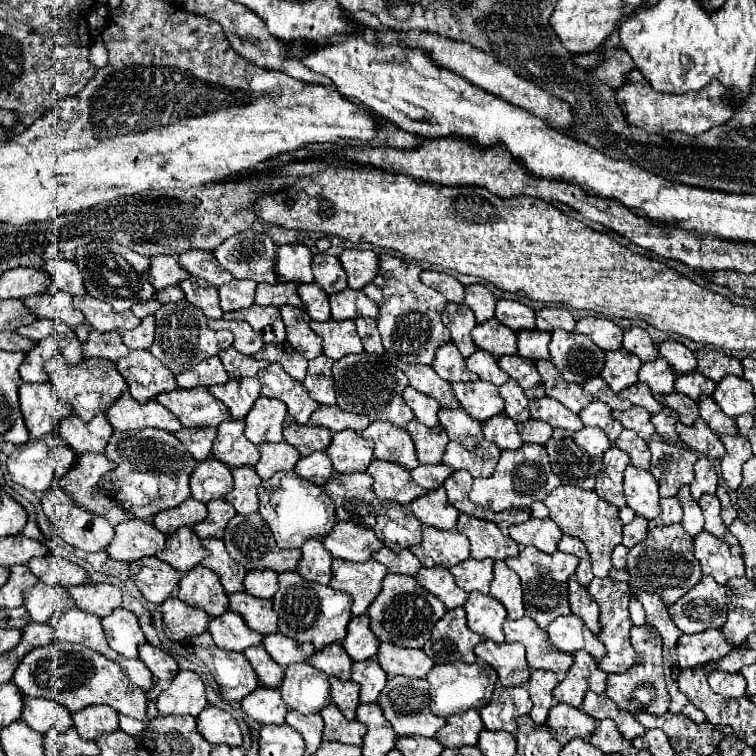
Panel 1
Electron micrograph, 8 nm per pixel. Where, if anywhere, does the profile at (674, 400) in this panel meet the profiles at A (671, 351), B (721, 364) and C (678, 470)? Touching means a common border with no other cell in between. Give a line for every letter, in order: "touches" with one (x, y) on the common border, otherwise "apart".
A: apart
B: apart
C: apart

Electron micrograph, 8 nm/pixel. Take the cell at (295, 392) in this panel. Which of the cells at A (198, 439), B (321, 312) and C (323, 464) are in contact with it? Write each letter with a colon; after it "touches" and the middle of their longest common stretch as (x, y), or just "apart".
A: apart
B: apart
C: apart

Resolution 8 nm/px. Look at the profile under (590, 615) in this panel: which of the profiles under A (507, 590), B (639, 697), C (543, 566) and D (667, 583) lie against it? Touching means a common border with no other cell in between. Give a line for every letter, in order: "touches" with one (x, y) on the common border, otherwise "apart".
A: apart
B: apart
C: touches (567, 595)
D: apart

